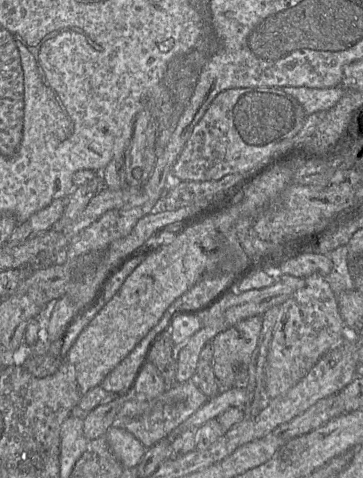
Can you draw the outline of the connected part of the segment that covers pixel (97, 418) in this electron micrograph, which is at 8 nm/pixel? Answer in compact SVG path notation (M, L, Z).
M133 385L130 386L129 391L119 395L118 398L97 406L83 419L83 432L89 440L104 437L108 429L113 427L117 413L132 395L131 388Z

